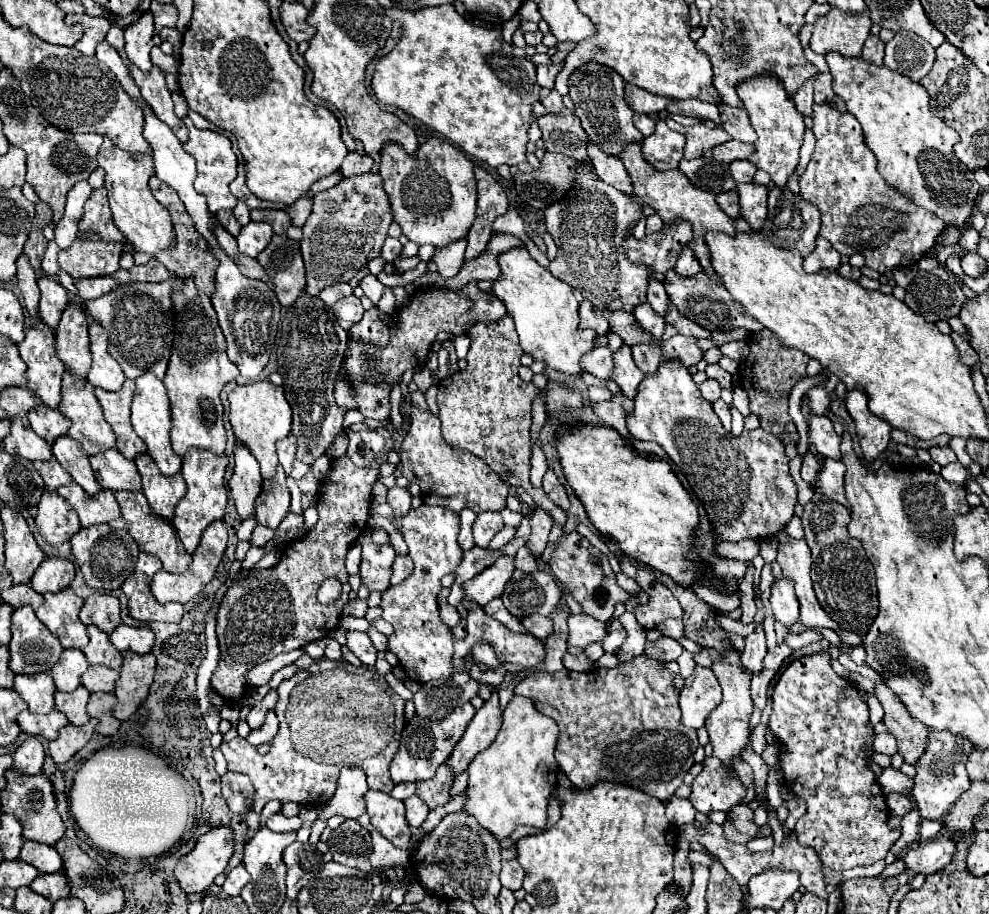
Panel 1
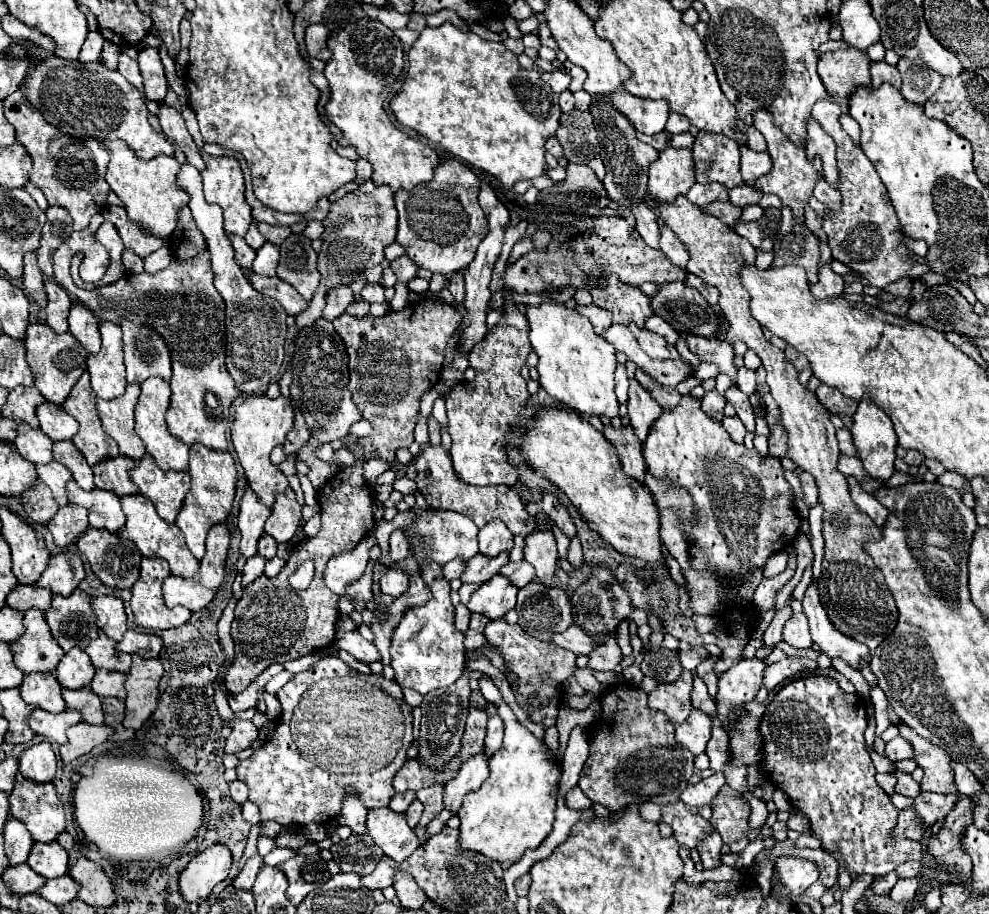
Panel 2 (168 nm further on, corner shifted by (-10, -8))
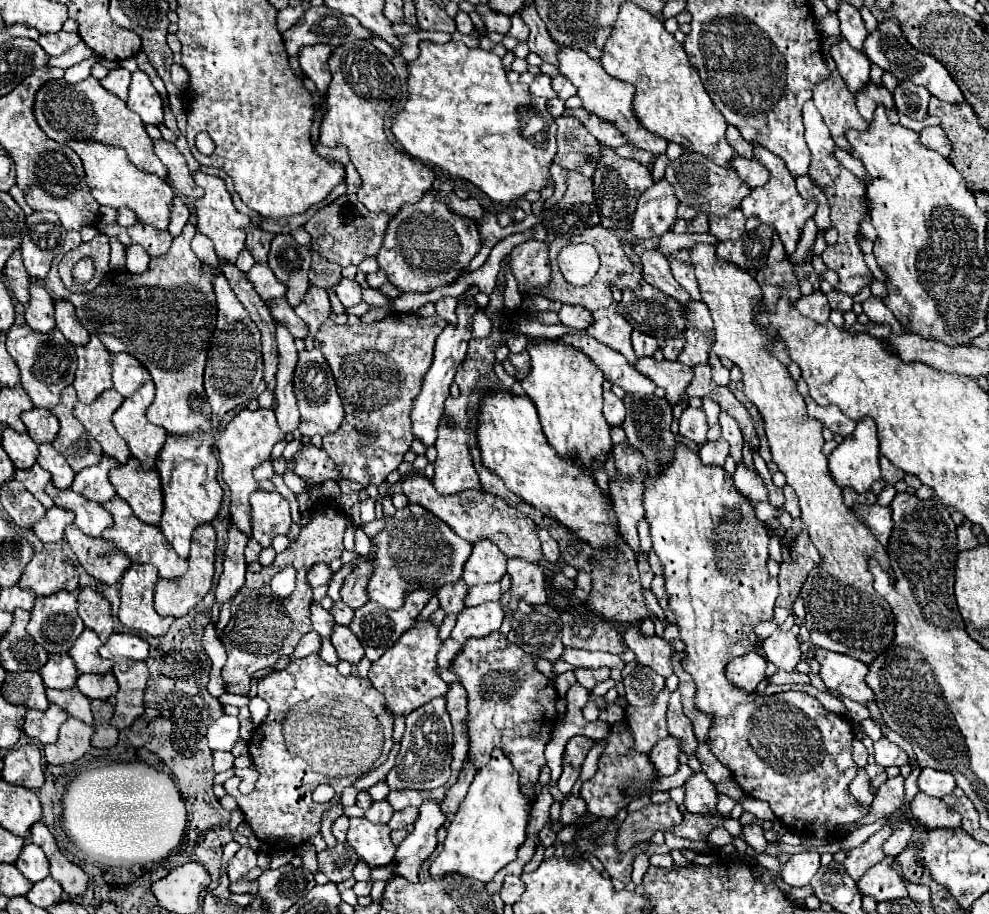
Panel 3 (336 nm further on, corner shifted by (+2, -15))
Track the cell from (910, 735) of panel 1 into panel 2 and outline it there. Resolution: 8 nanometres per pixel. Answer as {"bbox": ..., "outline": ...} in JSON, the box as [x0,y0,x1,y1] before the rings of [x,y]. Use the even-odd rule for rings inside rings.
{"bbox":[899,725,959,795],"outline":[[[907,725],[899,727],[901,735],[915,747],[915,761],[919,767],[925,769],[925,777],[921,781],[923,791],[931,793],[941,793],[941,795],[959,795],[957,787],[953,785],[953,771],[951,771],[951,759],[947,753],[913,733]]]}

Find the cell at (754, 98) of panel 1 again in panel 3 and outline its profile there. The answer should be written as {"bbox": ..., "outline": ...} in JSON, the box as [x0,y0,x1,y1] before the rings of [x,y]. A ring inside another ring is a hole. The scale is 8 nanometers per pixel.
{"bbox":[741,144,817,256],"outline":[[[753,144],[753,152],[755,152],[755,158],[769,170],[769,180],[765,186],[759,186],[759,188],[751,188],[749,196],[745,196],[745,200],[741,202],[741,210],[743,214],[749,218],[749,216],[759,216],[759,220],[763,224],[769,224],[775,228],[775,232],[779,234],[783,246],[785,246],[785,252],[791,256],[791,252],[797,248],[797,240],[799,240],[799,232],[805,224],[805,220],[809,220],[817,208],[817,202],[815,200],[805,200],[797,188],[795,188],[795,178],[789,174],[789,170],[785,168],[785,162],[781,158],[777,158],[775,154],[771,154],[767,148],[761,148],[759,144]]]}

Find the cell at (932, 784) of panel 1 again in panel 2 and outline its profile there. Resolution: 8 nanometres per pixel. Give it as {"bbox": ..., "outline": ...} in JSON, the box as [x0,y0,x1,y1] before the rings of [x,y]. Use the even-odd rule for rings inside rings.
{"bbox":[913,793,957,825],"outline":[[[921,793],[919,797],[915,797],[913,809],[915,813],[921,817],[923,825],[933,825],[937,819],[947,817],[947,813],[953,809],[953,805],[957,803],[957,797],[949,797],[949,795],[937,795],[937,793]]]}

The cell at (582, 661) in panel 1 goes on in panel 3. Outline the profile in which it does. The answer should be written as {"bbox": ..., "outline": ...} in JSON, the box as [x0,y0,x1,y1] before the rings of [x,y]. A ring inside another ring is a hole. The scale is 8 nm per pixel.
{"bbox":[451,632,557,800],"outline":[[[491,632],[491,636],[465,640],[463,650],[453,660],[451,670],[459,676],[461,686],[469,696],[469,758],[475,768],[489,762],[491,752],[501,748],[513,760],[519,772],[521,790],[529,800],[535,800],[535,782],[539,770],[545,764],[543,748],[551,738],[557,724],[557,690],[555,684],[537,670],[537,656],[529,656],[517,644],[511,644],[501,632]]]}

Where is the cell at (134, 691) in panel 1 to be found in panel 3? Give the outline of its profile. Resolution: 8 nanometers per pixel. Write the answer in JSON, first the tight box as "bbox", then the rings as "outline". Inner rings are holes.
{"bbox":[111,658,149,730],"outline":[[[117,658],[113,674],[119,684],[115,696],[115,716],[111,724],[117,730],[129,728],[143,714],[143,690],[149,680],[149,670],[145,662]]]}

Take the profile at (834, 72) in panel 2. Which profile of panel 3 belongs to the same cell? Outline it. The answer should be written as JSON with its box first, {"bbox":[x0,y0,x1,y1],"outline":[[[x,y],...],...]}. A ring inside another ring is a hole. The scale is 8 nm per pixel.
{"bbox":[813,70,867,152],"outline":[[[833,70],[825,80],[819,80],[813,86],[813,102],[817,110],[821,112],[825,124],[831,130],[831,136],[835,144],[847,152],[851,152],[845,132],[849,128],[865,130],[867,122],[861,120],[861,114],[857,112],[855,96],[845,86],[845,80],[841,80],[841,74]]]}

